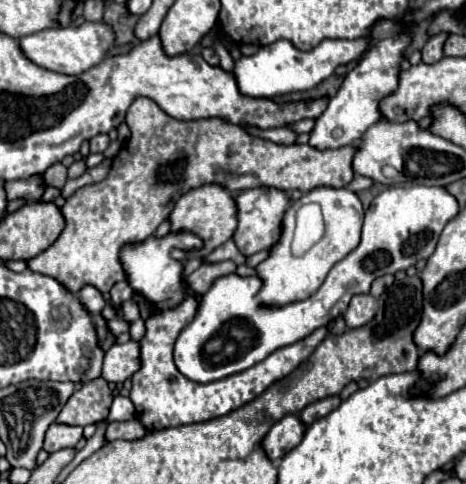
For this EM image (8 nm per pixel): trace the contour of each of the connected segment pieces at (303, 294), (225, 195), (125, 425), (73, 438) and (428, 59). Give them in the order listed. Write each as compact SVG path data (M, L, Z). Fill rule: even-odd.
M321 186L321 188L315 188L307 194L303 194L299 200L295 200L291 204L291 208L285 212L281 242L271 250L271 256L257 266L257 276L263 280L263 288L259 292L261 302L271 304L271 306L283 306L283 304L289 304L289 302L295 302L295 300L309 298L323 284L329 270L339 260L343 260L351 250L357 248L359 238L361 238L361 226L363 226L363 204L361 204L359 196L355 192L351 192L349 188ZM309 202L317 202L321 206L323 218L325 218L325 234L305 254L295 256L291 252L293 230L295 230L295 214L303 204L309 204Z
M205 184L201 188L195 188L195 190L183 194L175 202L175 208L169 214L169 224L171 224L171 232L191 232L191 234L199 236L201 240L205 240L199 250L173 248L171 256L179 262L183 262L187 258L197 258L197 256L203 258L203 256L211 254L217 246L225 244L233 236L233 232L237 228L237 206L235 206L235 200L233 200L229 190L215 186L215 184Z
M127 420L127 422L109 422L105 436L107 440L139 440L147 434L147 430L143 428L143 424L139 424L139 420Z
M51 424L45 436L45 450L49 454L61 450L61 448L69 448L69 446L77 446L77 442L83 438L83 428L81 426L69 426L69 424Z
M437 34L437 36L431 36L429 42L423 46L423 62L425 64L433 64L433 62L439 62L443 58L443 42L445 42L447 34Z

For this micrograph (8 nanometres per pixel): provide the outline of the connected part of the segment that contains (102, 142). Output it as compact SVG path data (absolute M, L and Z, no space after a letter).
M97 134L89 142L91 142L91 152L105 152L109 148L111 140L109 140L107 134Z

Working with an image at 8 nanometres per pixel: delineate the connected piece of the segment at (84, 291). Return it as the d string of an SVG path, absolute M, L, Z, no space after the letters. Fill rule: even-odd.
M91 286L81 288L81 290L79 290L79 298L81 298L81 302L85 304L85 308L87 308L91 314L99 314L99 312L103 310L103 306L105 306L105 300L103 300L101 292L99 292L97 288L91 288Z

